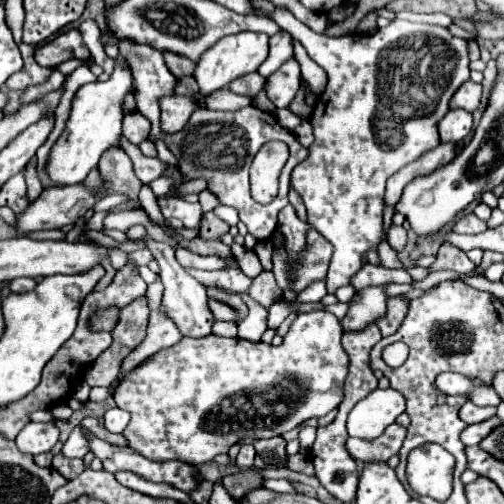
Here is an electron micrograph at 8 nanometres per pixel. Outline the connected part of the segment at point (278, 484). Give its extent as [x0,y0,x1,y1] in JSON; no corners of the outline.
[262,480,300,494]

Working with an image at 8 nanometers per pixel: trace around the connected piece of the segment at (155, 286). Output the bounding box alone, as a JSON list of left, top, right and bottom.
[122,278,182,372]

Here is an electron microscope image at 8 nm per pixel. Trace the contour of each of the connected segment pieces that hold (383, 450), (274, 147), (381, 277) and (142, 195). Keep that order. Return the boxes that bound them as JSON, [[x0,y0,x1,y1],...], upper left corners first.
[[348,424,406,462],[250,142,288,203],[352,264,414,290],[139,185,165,223]]

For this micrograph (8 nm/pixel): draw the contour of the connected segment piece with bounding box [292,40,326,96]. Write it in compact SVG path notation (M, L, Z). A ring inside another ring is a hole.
M292 40L292 46L294 46L294 58L298 58L298 64L302 68L302 78L310 84L310 88L316 96L322 94L322 90L326 86L326 72L306 54L304 46L298 40Z

